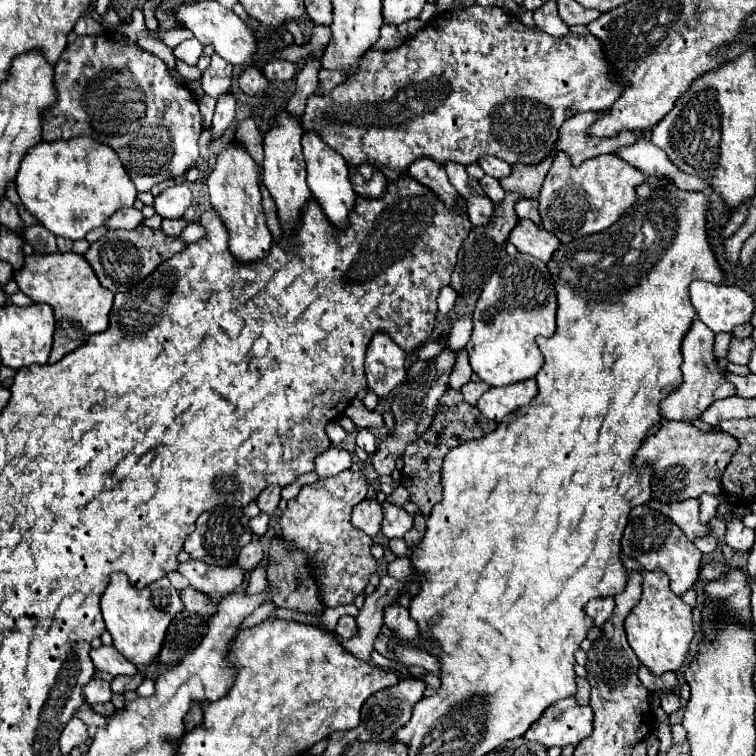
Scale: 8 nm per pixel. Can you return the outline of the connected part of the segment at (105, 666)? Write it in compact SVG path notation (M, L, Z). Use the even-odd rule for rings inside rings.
M100 646L90 652L90 658L92 658L96 670L108 672L112 676L120 676L120 674L134 676L138 672L138 668L132 662L128 662L114 646Z

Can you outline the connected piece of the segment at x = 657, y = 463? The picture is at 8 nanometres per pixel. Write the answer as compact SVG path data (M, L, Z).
M664 420L658 434L648 436L640 450L634 456L636 466L650 466L652 468L652 500L662 504L682 502L688 498L700 498L704 492L708 494L724 494L722 490L722 474L736 452L736 438L726 436L722 430L716 432L700 432L690 422L676 422Z

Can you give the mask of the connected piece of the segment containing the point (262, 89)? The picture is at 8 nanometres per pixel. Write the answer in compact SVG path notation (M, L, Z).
M248 66L240 76L238 76L238 86L244 94L248 96L262 96L268 90L268 80L260 72L258 66Z

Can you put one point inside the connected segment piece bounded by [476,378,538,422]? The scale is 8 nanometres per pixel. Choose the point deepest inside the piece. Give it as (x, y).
(498, 402)

